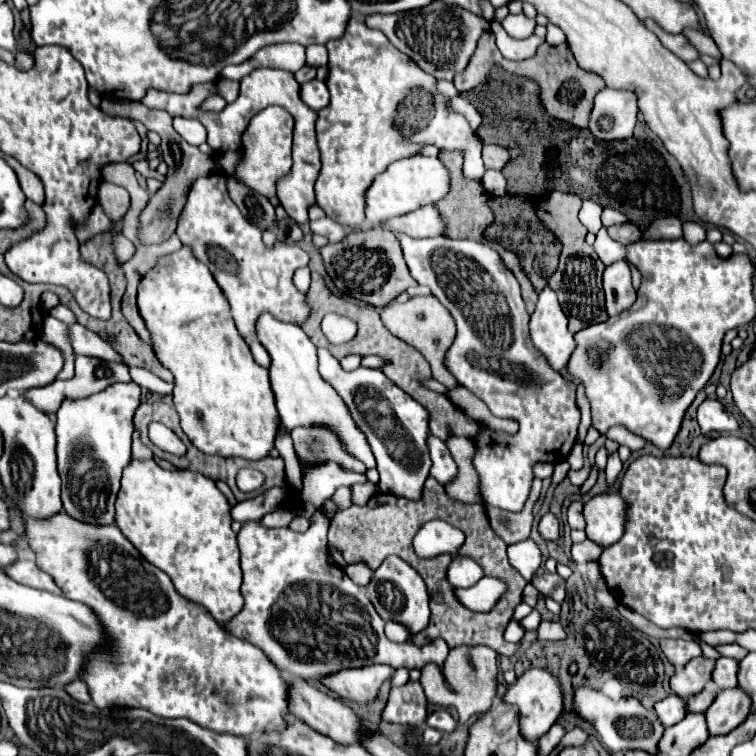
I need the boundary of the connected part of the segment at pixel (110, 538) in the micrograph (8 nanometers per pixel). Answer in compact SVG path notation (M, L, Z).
M60 512L52 520L28 520L26 536L36 552L36 564L54 578L68 600L92 608L102 624L106 642L86 654L80 674L98 710L144 708L162 718L186 718L220 734L242 738L250 738L254 732L276 732L290 716L288 680L268 656L250 642L224 632L200 604L176 594L172 580L146 562L118 526L88 528L88 524L78 524L66 512Z

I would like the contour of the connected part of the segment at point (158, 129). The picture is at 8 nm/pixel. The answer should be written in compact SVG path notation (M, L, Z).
M108 100L108 104L102 104L102 110L112 114L112 116L122 116L122 118L132 118L138 120L140 124L144 124L148 130L156 132L160 136L160 152L162 152L162 160L168 164L168 172L164 178L164 184L158 192L154 192L148 200L148 204L144 206L144 210L138 216L138 242L144 246L152 246L152 244L162 244L164 240L168 240L174 230L176 230L176 222L186 206L186 196L188 190L192 186L192 182L200 176L208 176L216 170L216 162L212 156L202 154L198 150L198 146L188 144L186 140L180 138L180 134L172 128L172 116L164 110L152 110L144 104L130 104L130 102L118 102L118 100Z

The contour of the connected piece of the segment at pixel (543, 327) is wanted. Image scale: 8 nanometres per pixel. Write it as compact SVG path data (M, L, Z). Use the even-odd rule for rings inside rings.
M548 286L540 292L536 310L530 316L530 340L556 372L568 364L570 354L576 348L574 338L568 332L568 320L556 294Z

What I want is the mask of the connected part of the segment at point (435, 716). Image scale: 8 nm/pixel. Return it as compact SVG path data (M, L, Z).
M436 710L436 712L432 712L432 714L428 716L426 724L428 724L430 728L440 730L440 732L454 732L454 730L456 730L456 720L450 716L448 710Z

